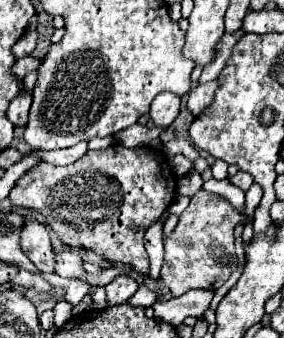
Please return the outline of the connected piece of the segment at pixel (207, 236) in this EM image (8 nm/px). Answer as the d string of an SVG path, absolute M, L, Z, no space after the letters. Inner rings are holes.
M200 189L190 205L180 215L180 221L172 235L164 239L164 265L160 279L170 289L174 297L186 293L188 289L218 289L238 267L238 257L234 251L234 229L246 223L246 215L240 215L226 199L220 195Z

